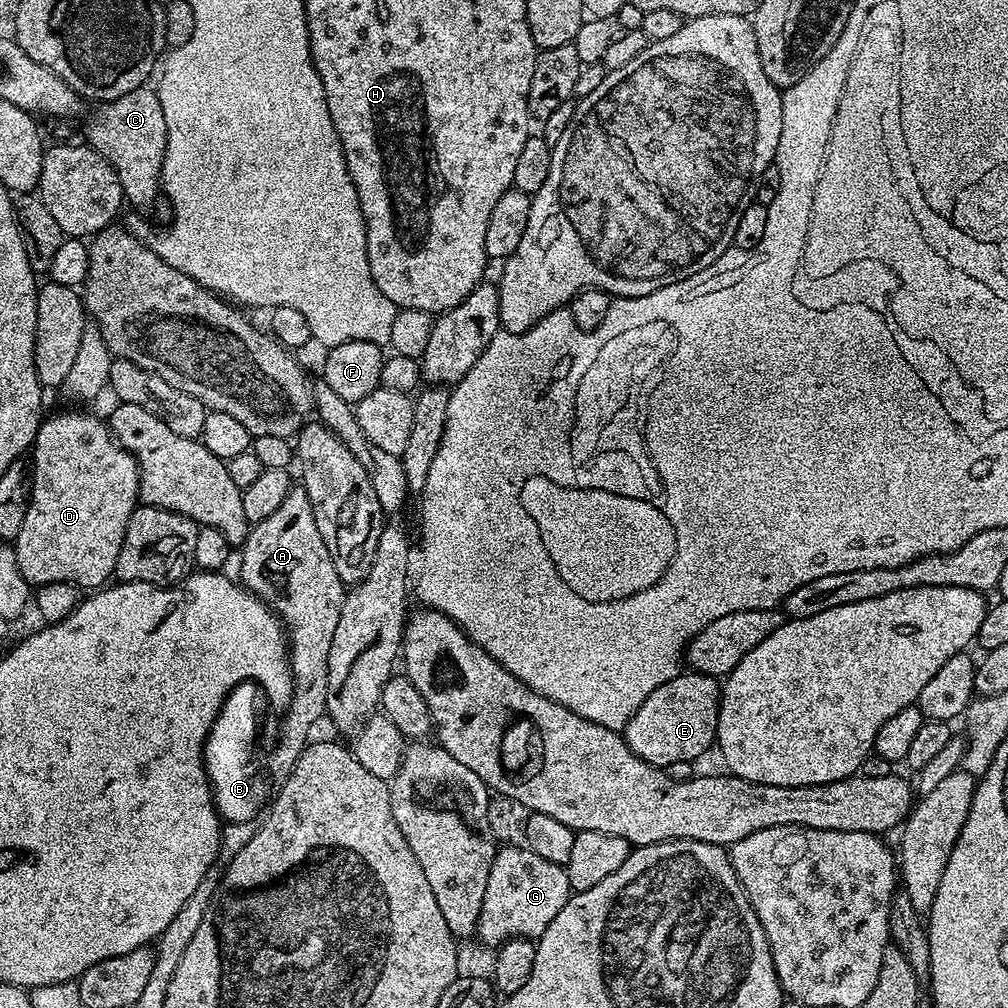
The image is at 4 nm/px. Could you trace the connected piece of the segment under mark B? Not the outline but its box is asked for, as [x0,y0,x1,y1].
[204,681,268,826]

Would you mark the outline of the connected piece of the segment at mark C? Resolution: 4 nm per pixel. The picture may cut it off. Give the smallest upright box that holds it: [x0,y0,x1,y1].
[86,87,170,221]

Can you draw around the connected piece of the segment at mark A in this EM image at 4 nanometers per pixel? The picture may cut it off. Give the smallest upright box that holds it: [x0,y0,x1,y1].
[238,486,346,786]

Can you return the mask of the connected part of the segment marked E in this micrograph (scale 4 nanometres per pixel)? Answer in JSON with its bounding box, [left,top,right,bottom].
[622,670,721,770]

